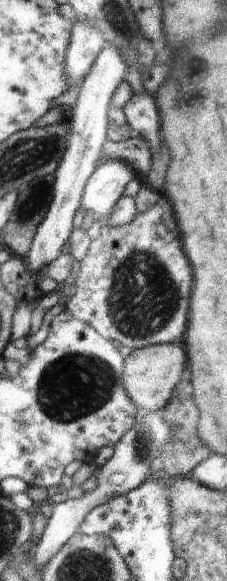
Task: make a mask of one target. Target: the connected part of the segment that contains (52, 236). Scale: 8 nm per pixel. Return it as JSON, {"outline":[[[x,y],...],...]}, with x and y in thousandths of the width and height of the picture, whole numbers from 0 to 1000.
{"outline":[[[467,72],[449,88],[432,93],[388,129],[366,138],[361,150],[344,160],[344,169],[322,186],[304,188],[304,200],[291,210],[300,239],[291,239],[291,263],[273,277],[256,282],[247,294],[229,299],[233,334],[229,346],[194,377],[159,394],[159,404],[141,413],[132,432],[110,439],[106,448],[123,458],[123,466],[167,480],[159,491],[185,503],[185,509],[264,497],[264,492],[238,480],[194,477],[185,466],[211,460],[211,454],[273,437],[273,425],[304,415],[317,401],[317,377],[352,356],[352,341],[370,329],[370,320],[423,287],[441,281],[441,262],[449,251],[471,243],[476,219],[476,182],[502,157],[520,146],[551,138],[564,126],[564,112],[537,98],[537,88],[485,74]]]}

